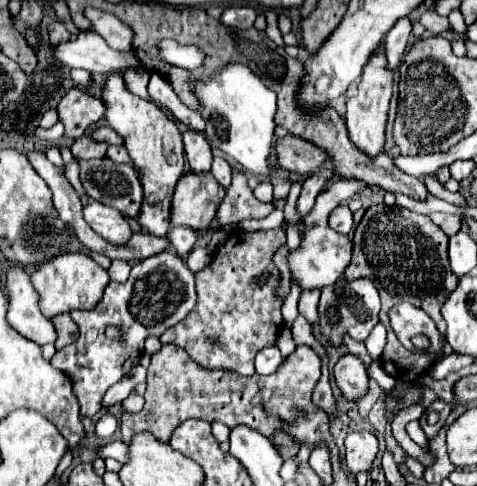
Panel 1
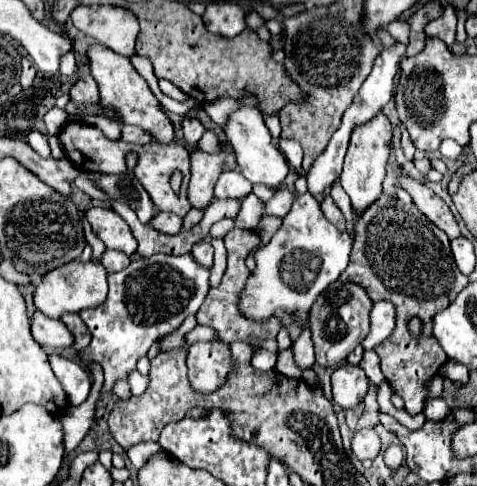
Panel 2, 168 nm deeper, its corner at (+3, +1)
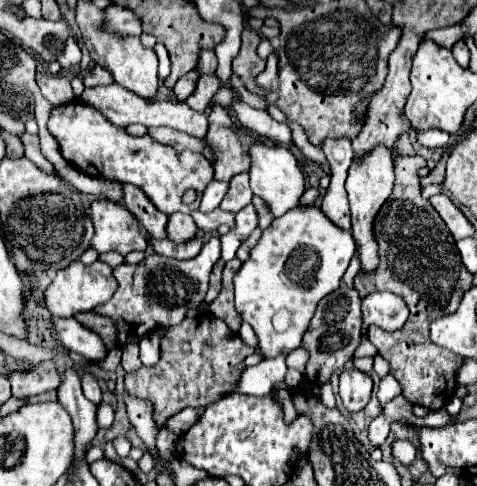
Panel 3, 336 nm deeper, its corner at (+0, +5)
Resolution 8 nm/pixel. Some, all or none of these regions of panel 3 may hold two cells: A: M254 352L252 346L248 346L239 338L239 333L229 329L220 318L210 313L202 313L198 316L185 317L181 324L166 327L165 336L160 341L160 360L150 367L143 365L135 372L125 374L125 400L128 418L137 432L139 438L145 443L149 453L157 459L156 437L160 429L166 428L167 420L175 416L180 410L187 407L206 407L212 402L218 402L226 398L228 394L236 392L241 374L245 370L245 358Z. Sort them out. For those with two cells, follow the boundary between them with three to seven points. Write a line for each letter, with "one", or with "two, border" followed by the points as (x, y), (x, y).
A: two, border (126, 393), (146, 399), (149, 402), (152, 406), (152, 420), (159, 429)

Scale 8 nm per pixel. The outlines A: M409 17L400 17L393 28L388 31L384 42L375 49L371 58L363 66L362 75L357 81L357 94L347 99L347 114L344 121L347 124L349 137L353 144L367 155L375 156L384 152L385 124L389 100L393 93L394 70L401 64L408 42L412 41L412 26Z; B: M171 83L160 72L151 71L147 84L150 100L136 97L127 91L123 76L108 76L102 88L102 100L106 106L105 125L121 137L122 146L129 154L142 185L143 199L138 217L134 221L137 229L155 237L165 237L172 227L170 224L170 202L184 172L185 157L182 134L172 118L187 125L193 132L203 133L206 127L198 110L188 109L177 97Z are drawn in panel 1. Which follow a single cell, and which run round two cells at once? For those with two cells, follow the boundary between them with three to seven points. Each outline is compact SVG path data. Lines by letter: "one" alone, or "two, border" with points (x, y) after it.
A: two, border (384, 42), (387, 67), (393, 70)
B: two, border (149, 100), (159, 105), (172, 117)

